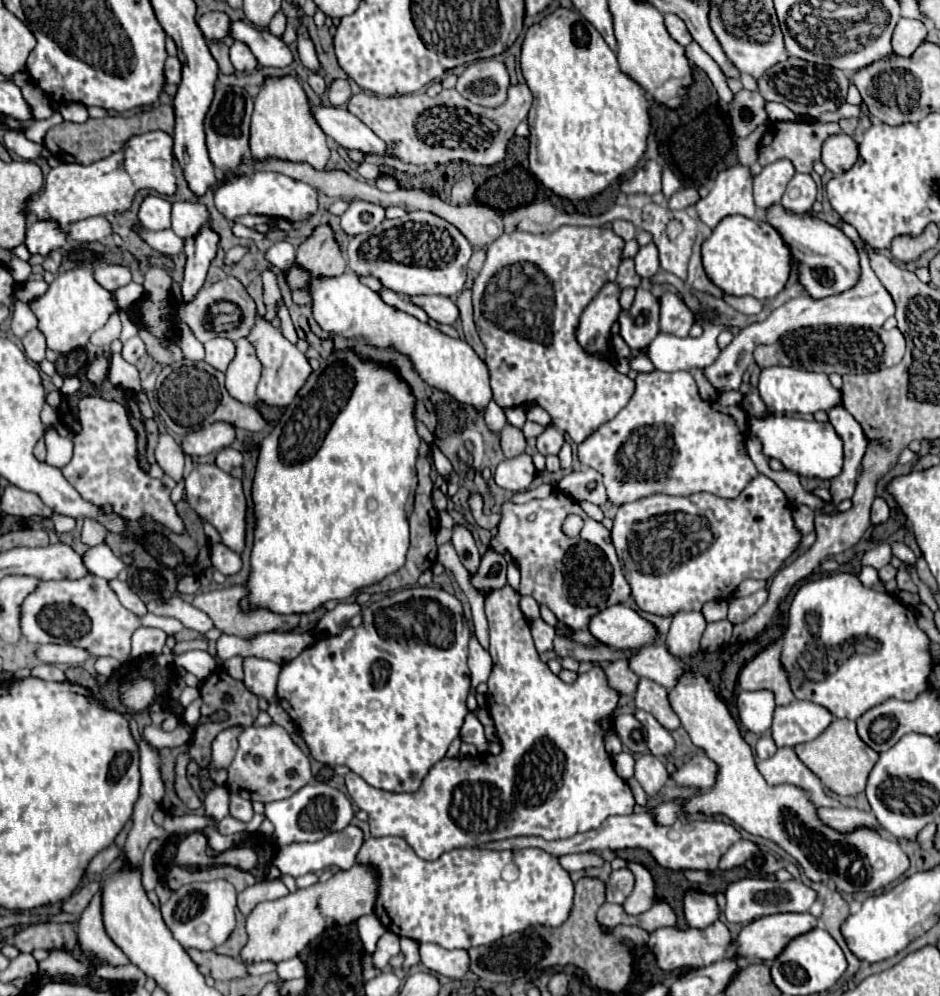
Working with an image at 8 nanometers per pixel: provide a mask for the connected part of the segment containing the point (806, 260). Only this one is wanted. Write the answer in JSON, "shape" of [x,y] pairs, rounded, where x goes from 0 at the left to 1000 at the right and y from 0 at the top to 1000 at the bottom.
{"shape":[[[822,205],[816,209],[816,223],[831,235],[833,243],[841,251],[844,265],[848,265],[850,269],[850,283],[854,285],[856,293],[863,299],[876,301],[882,297],[890,297],[895,293],[905,291],[914,283],[916,267],[912,247],[890,227],[871,221],[863,213],[859,215],[839,213],[831,205]]]}

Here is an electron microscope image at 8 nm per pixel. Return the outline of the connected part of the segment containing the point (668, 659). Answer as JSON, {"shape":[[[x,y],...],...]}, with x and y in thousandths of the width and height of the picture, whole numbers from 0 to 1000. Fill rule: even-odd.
{"shape":[[[684,649],[678,659],[669,661],[669,669],[678,679],[690,681],[690,683],[707,689],[710,693],[718,691],[722,681],[731,673],[735,673],[724,663],[720,663],[710,653],[710,649]]]}

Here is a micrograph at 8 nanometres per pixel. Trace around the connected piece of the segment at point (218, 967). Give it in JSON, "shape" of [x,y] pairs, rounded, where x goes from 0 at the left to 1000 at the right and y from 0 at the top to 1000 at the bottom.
{"shape":[[[201,952],[199,958],[203,960],[203,964],[210,968],[212,976],[216,980],[224,980],[229,984],[248,984],[248,982],[261,982],[263,974],[261,970],[244,960],[235,960],[229,956],[214,956],[207,952]]]}

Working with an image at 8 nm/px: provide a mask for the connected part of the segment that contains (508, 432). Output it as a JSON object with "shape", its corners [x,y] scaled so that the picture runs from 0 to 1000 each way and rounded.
{"shape":[[[537,426],[533,432],[533,450],[537,460],[546,460],[559,452],[559,438],[552,430]]]}

